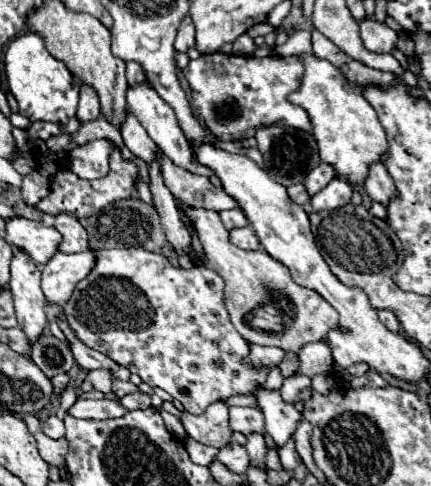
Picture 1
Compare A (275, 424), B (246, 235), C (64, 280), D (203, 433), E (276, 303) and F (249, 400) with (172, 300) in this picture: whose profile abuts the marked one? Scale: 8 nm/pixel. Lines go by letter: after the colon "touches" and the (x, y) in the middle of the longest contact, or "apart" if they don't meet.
A: touches (257, 386)
B: apart
C: touches (86, 275)
D: touches (204, 409)
E: touches (226, 305)
F: touches (239, 394)

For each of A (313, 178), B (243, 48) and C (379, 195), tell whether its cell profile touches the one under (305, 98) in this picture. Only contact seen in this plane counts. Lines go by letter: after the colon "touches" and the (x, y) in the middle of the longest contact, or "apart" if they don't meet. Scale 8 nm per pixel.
A: touches (332, 166)
B: apart
C: touches (368, 171)

